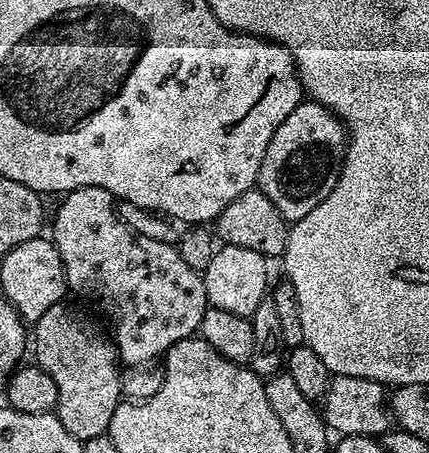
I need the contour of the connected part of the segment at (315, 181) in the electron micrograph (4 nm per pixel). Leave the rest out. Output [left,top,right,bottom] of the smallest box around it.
[257,100,347,223]

